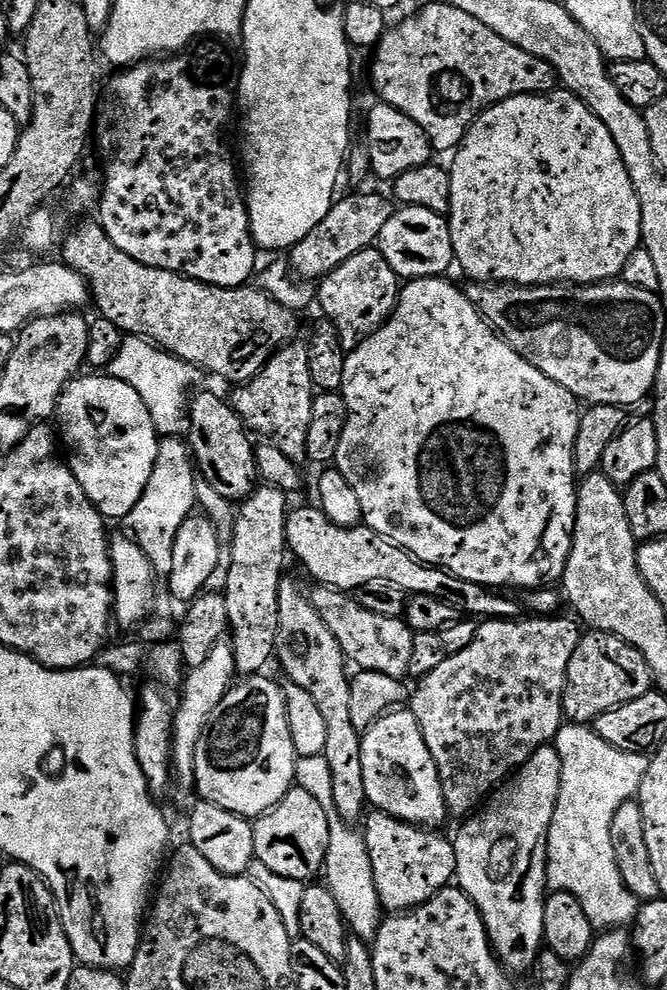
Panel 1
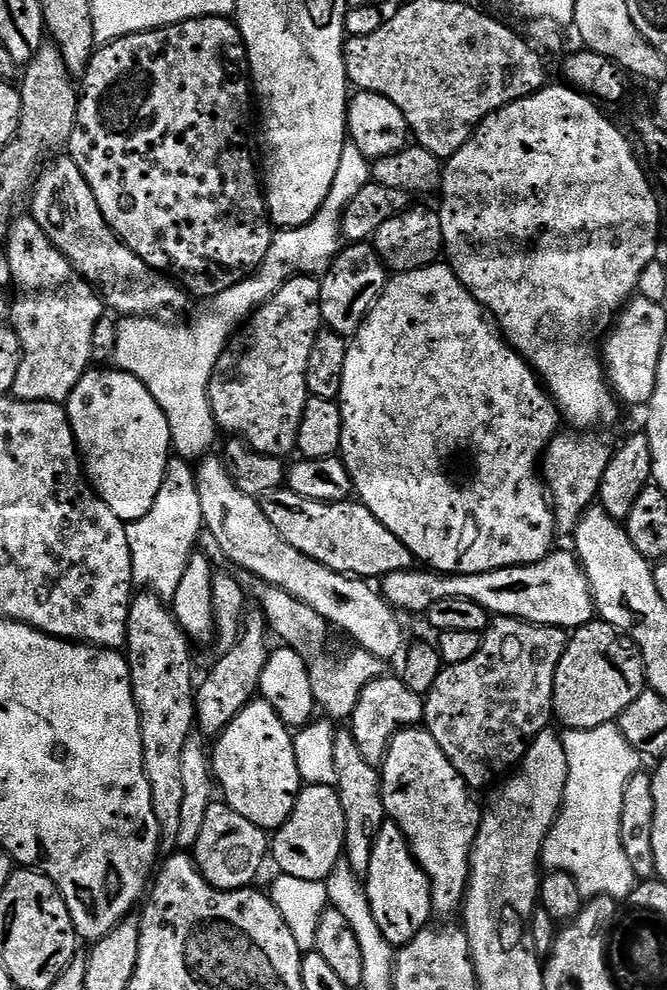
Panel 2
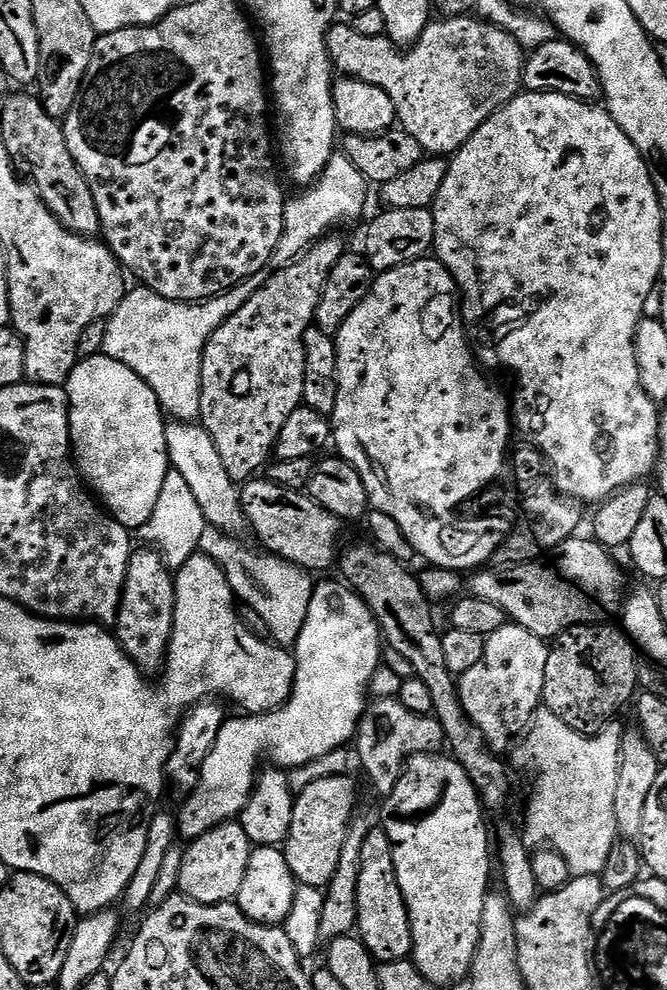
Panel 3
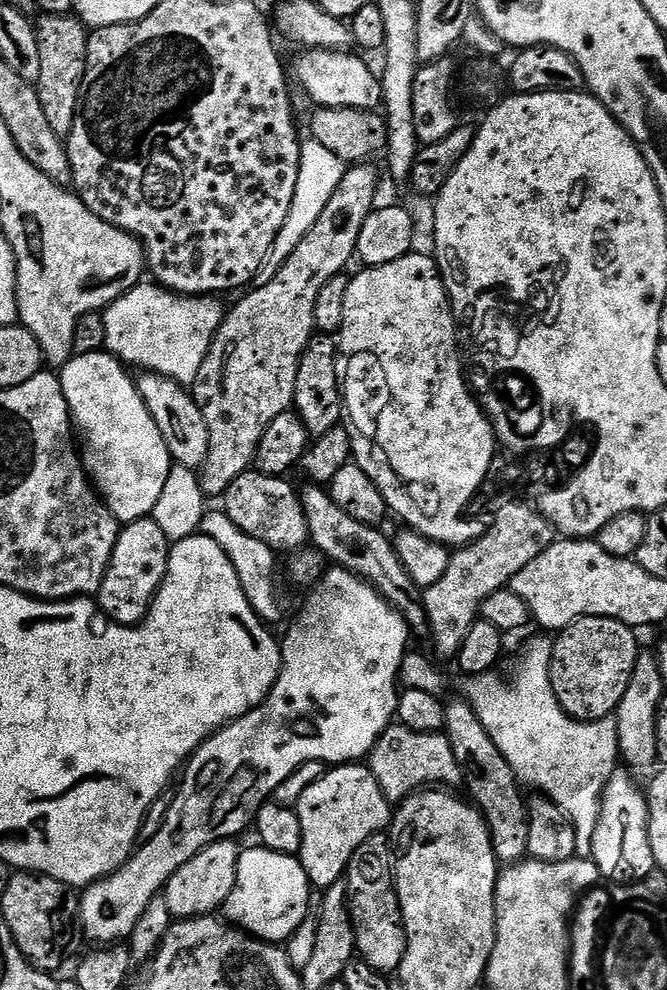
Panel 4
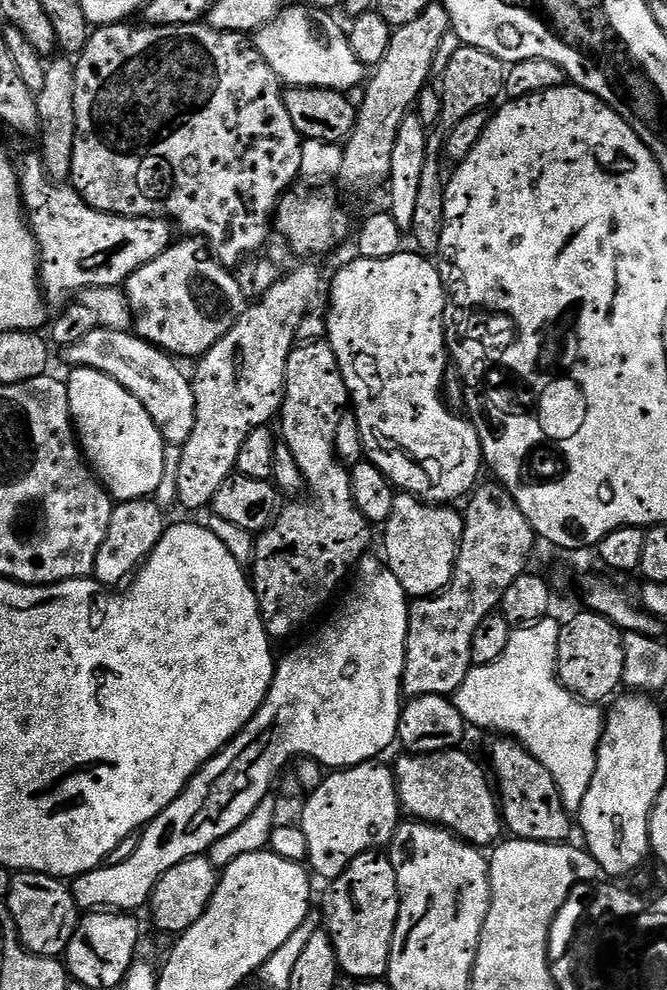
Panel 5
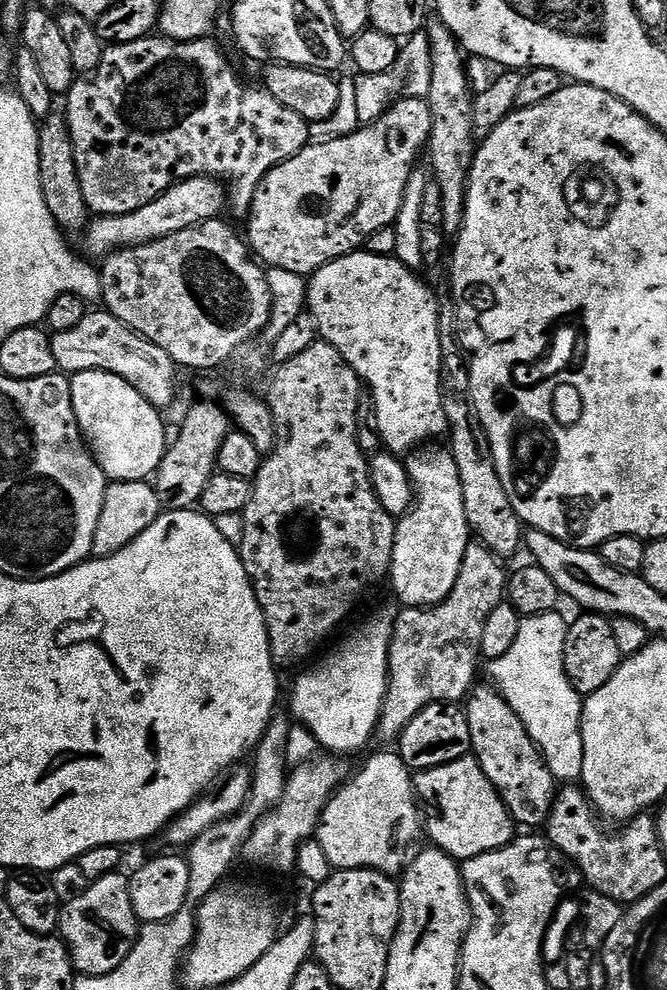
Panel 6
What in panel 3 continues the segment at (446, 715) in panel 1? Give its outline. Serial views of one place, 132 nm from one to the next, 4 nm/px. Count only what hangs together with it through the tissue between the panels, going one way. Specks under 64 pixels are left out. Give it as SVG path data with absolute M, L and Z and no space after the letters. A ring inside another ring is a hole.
M507 622L486 638L482 659L458 678L460 701L474 726L497 754L511 749L532 727L544 702L549 641Z

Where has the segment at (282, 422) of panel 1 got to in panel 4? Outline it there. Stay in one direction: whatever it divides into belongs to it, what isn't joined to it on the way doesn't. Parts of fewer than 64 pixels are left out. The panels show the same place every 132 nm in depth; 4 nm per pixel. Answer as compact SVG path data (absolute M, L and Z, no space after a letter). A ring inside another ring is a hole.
M365 162L349 167L345 171L342 182L338 182L338 190L326 202L326 210L322 210L318 222L298 242L298 250L290 254L290 258L278 270L278 274L267 277L261 288L253 287L236 305L231 305L225 315L223 324L212 339L210 350L202 362L202 370L198 370L198 378L191 385L190 391L196 404L200 407L202 418L206 418L208 431L208 453L198 477L200 488L205 497L223 497L224 492L238 478L238 474L249 471L253 467L258 442L262 442L262 434L278 414L289 411L296 399L296 383L298 382L298 362L306 350L308 341L314 335L314 306L322 286L330 282L330 278L341 275L348 263L353 263L356 254L358 234L362 234L362 226L372 209L377 207L376 172L371 163Z

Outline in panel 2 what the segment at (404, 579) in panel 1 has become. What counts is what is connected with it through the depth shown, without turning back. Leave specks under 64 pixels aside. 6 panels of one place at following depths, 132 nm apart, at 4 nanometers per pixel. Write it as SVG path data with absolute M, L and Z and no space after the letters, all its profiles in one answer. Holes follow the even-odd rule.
M286 486L275 488L259 497L260 509L270 518L274 530L294 546L302 550L306 558L314 558L322 566L353 578L383 578L396 571L406 571L414 564L411 550L404 545L370 510L359 502L323 504L294 494Z

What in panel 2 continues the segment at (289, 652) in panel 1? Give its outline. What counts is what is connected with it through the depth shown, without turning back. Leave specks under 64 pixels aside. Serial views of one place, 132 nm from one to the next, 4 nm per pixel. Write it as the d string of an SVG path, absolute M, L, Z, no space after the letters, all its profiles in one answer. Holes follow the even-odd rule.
M337 731L333 746L334 765L337 771L335 789L340 796L342 810L346 814L344 856L353 873L363 878L370 870L372 840L386 822L384 799L380 789L380 773L377 768L370 766L370 762L366 762L366 758L362 758L362 753L358 750L358 742L354 742L351 731Z

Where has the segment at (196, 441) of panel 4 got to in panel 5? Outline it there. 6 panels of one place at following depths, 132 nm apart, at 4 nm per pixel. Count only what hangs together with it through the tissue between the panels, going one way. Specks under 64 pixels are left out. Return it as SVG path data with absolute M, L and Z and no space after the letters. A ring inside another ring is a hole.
M99 327L94 330L94 334L86 334L86 338L74 342L74 346L63 349L62 356L68 366L98 370L130 390L130 394L134 394L134 398L146 406L146 414L154 418L165 445L183 446L190 438L196 417L192 382L186 372L184 376L183 370L176 365L179 363L163 348L149 344L131 331L119 332Z

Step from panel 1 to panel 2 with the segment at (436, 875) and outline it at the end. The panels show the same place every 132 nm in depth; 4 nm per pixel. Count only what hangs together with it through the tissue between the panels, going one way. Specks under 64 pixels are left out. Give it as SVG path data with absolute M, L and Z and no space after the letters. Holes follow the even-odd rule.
M385 822L372 840L370 870L362 883L375 925L382 930L386 942L393 946L408 944L423 928L429 927L432 907L432 883L420 863L412 857L408 840L400 833L400 827Z

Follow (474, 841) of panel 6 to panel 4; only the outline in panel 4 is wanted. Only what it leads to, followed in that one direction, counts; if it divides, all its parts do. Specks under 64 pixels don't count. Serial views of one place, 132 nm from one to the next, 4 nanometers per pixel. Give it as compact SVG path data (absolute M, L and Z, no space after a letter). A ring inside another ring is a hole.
M399 722L389 724L388 729L381 734L378 742L372 747L370 767L378 786L382 786L382 794L393 806L403 804L417 790L424 790L429 786L456 786L452 784L459 785L462 780L458 758L454 758L454 750L450 750L450 742L443 731L415 732Z

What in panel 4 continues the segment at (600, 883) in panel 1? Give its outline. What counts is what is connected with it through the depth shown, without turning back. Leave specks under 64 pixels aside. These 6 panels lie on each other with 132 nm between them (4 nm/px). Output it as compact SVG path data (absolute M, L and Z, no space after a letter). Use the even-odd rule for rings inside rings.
M548 634L536 636L524 648L520 661L516 664L516 673L507 684L495 671L484 676L474 676L465 679L463 695L468 704L478 714L478 722L486 726L486 734L494 738L494 746L502 750L502 758L510 762L517 780L521 785L533 784L536 790L560 808L565 820L571 824L576 835L576 856L588 858L592 855L592 839L594 826L598 824L600 813L600 797L608 779L618 771L620 747L618 746L618 726L615 719L607 720L576 720L569 716L558 702L552 689L550 666L552 665L553 637Z

